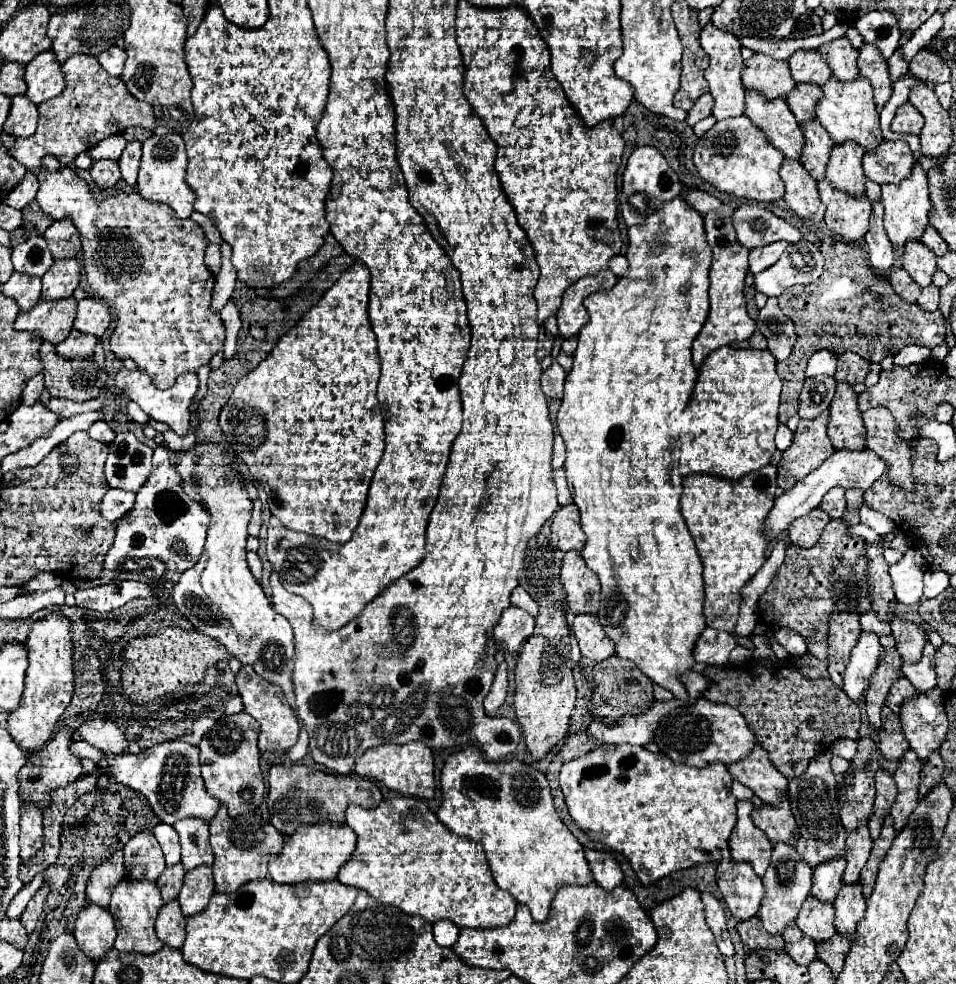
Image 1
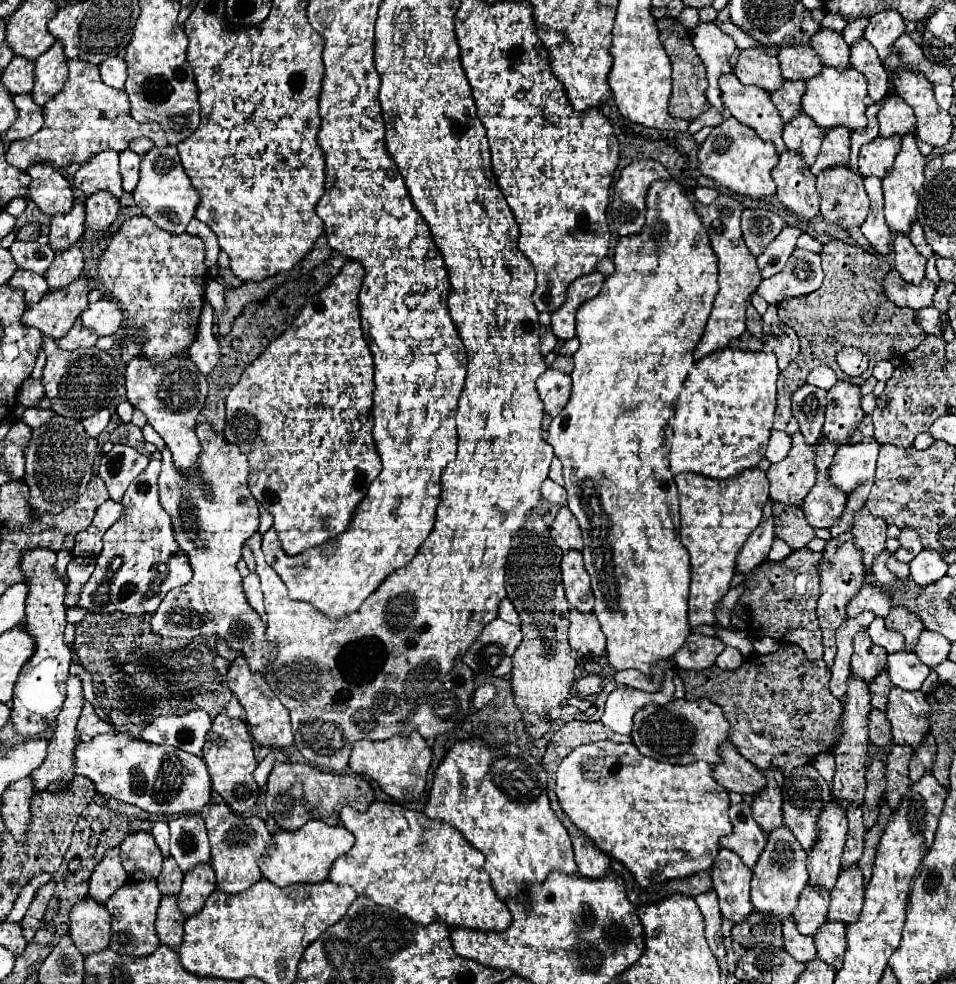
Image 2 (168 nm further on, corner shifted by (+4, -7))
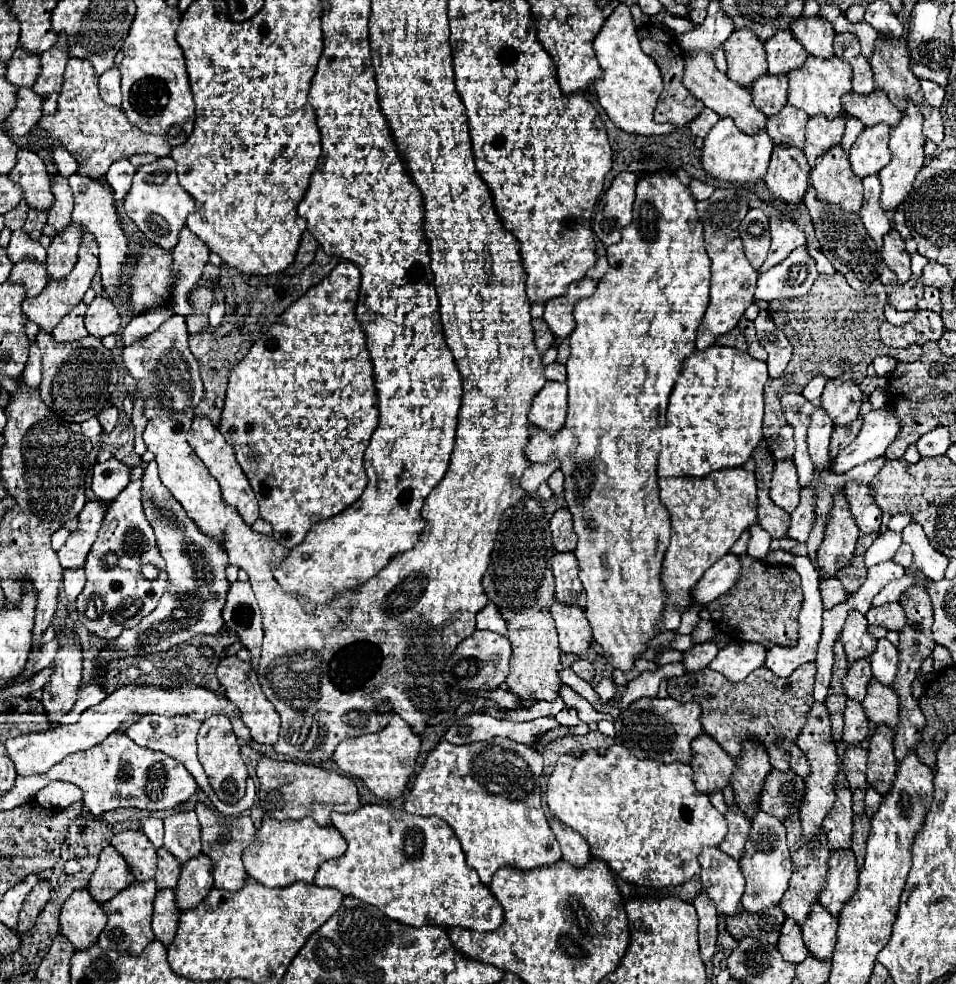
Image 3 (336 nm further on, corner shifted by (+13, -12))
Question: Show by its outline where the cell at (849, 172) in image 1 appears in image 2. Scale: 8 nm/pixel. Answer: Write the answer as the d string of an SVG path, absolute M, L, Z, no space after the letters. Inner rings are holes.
M839 126L839 130L829 130L829 134L823 138L821 152L817 162L811 166L811 172L817 176L833 166L849 166L849 134L843 130L843 126Z

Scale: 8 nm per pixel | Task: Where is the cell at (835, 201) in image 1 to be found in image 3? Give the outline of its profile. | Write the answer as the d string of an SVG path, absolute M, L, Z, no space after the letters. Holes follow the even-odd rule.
M842 145L818 157L810 173L810 183L818 197L840 205L844 211L860 211L862 207L862 179L850 169L850 161Z

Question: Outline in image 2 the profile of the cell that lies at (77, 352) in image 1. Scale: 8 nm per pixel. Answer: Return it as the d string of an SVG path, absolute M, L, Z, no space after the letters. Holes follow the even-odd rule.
M77 320L73 324L73 328L67 332L67 336L63 336L61 340L57 340L61 350L77 350L77 348L91 348L95 346L97 336L91 334L87 328L81 326L81 322Z

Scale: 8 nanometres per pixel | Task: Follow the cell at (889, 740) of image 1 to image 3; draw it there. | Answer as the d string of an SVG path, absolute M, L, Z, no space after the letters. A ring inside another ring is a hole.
M846 699L846 709L844 709L844 731L842 731L842 741L850 745L862 743L870 735L868 719L860 707L860 703Z

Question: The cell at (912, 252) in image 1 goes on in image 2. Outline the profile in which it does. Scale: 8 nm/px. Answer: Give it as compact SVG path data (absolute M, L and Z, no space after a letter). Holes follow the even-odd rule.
M905 234L895 236L893 252L895 252L895 268L899 270L899 274L909 284L919 286L923 282L923 278L925 278L927 260L915 250L915 246L911 244L911 240Z

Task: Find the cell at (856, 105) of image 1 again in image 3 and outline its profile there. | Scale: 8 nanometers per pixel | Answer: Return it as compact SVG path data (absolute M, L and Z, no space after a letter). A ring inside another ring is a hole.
M808 55L806 63L800 69L790 71L788 75L790 87L788 87L788 103L802 109L804 113L812 115L826 115L828 119L834 119L836 115L842 115L842 95L852 89L852 67L842 61L840 57L820 59L814 55Z

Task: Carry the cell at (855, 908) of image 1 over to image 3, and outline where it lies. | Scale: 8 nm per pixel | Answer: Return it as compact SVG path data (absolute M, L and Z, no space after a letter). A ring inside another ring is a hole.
M836 849L830 855L828 861L828 875L826 875L826 885L822 887L820 893L820 903L836 917L844 901L854 895L858 887L858 869L856 869L856 859L850 849Z

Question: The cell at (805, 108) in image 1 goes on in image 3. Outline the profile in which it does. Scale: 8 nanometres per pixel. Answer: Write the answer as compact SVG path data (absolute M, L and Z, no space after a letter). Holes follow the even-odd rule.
M762 75L756 79L750 87L754 105L764 115L774 115L786 105L786 93L788 93L788 79L786 75Z

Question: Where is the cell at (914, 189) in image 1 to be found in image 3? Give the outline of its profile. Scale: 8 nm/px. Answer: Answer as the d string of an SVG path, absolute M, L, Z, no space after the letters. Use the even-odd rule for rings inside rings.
M908 101L908 107L904 109L904 115L900 119L900 123L896 127L890 129L890 151L892 151L892 161L880 169L880 181L882 181L882 207L886 211L894 211L908 195L908 191L912 189L912 183L918 175L918 171L924 165L924 143L926 137L922 133L922 113L918 111L916 103Z

